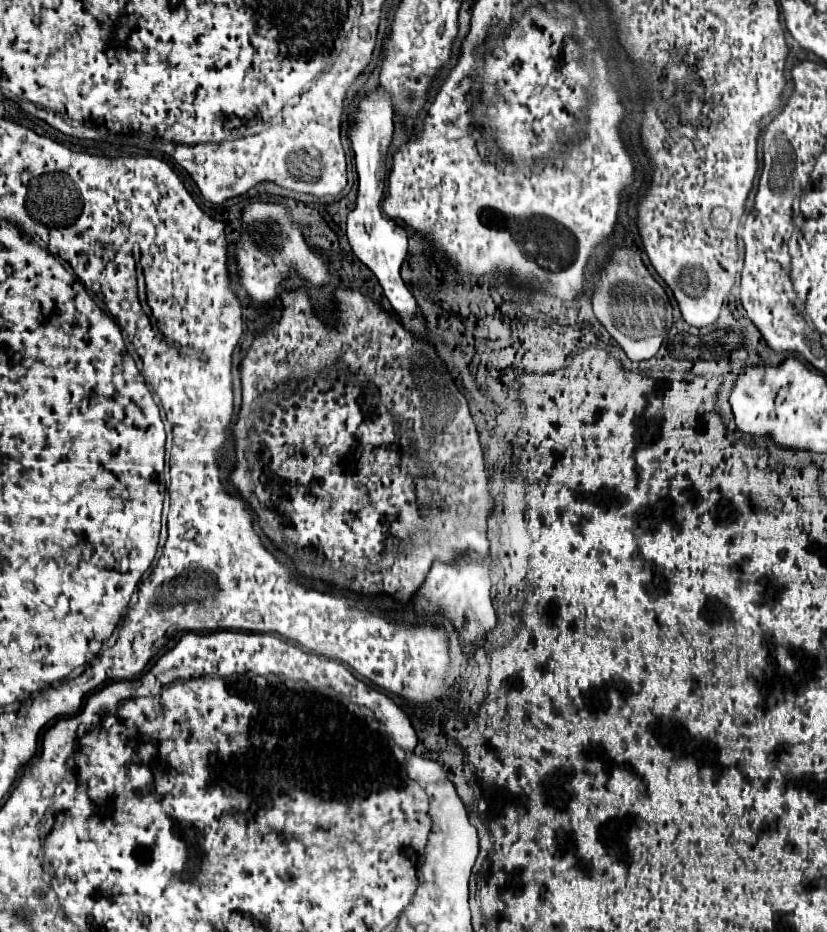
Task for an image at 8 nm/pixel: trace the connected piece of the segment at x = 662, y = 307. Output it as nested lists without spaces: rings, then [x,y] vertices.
[[[614,249],[592,289],[592,307],[596,319],[618,341],[630,361],[652,359],[658,353],[666,331],[674,325],[674,309],[664,287],[648,273],[640,255],[632,249]]]

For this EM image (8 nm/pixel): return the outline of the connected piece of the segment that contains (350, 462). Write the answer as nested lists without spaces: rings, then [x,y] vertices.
[[[338,289],[338,323],[336,327],[326,327],[312,311],[312,303],[306,291],[282,293],[284,311],[278,321],[274,321],[266,335],[256,339],[242,361],[242,383],[244,383],[244,409],[250,423],[248,431],[248,459],[254,455],[254,465],[250,469],[252,495],[256,497],[252,509],[260,517],[264,533],[280,547],[294,547],[294,565],[300,575],[318,577],[332,581],[338,587],[348,587],[362,593],[386,593],[398,601],[408,601],[414,591],[422,585],[424,577],[430,571],[434,559],[452,561],[456,551],[478,551],[480,555],[488,553],[486,537],[486,517],[492,511],[492,499],[488,497],[488,473],[484,469],[482,447],[478,441],[476,425],[470,417],[464,395],[456,389],[450,379],[444,361],[436,355],[432,345],[416,341],[398,321],[394,321],[378,303],[364,297],[360,291]]]

